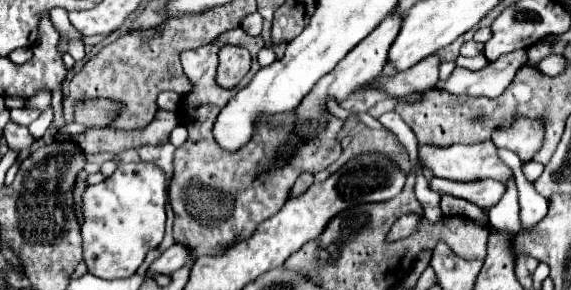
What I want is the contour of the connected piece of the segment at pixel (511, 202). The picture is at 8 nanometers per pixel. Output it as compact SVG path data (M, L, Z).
M509 178L507 190L497 205L489 209L489 223L497 229L517 233L521 229L521 207L518 203L518 191L515 178Z

